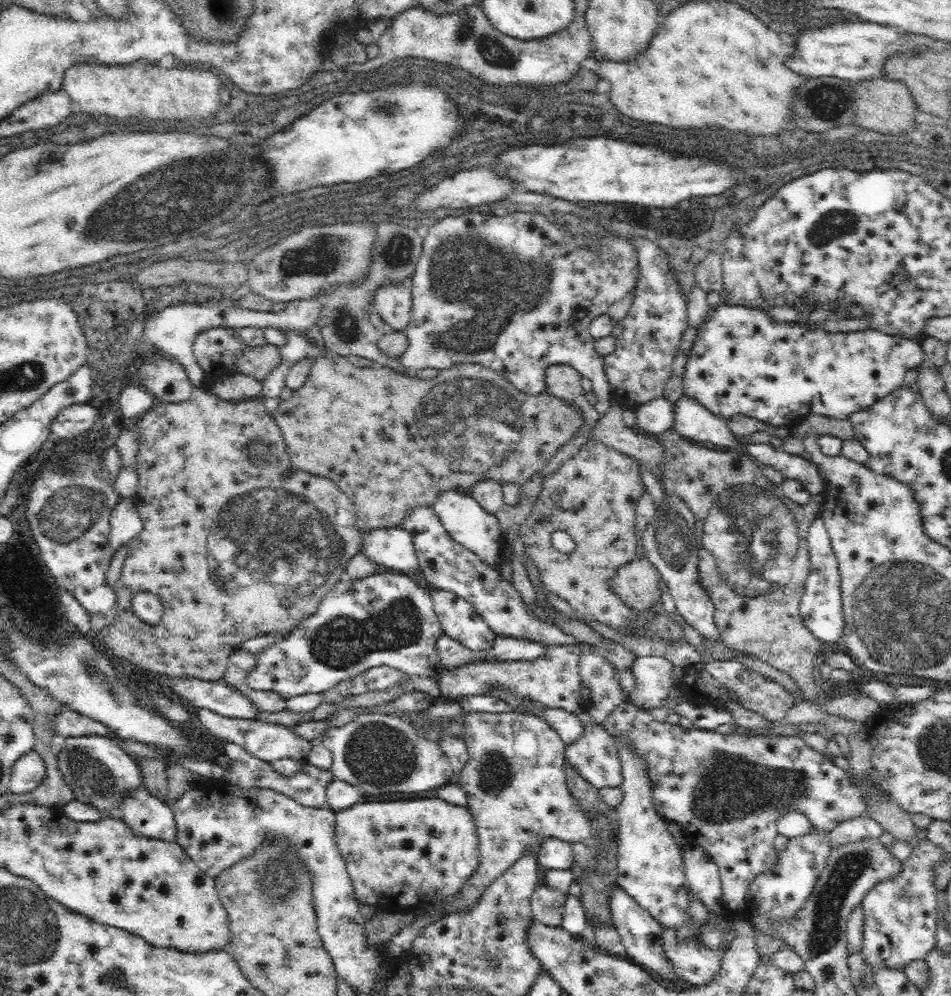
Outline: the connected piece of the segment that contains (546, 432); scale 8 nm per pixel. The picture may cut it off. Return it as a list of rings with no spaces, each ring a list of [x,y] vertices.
[[[333,353],[315,360],[309,367],[308,375],[305,376],[305,384],[299,390],[294,391],[287,401],[281,400],[272,415],[280,427],[285,442],[285,452],[292,468],[332,479],[354,503],[357,516],[356,524],[363,532],[402,526],[414,508],[418,508],[418,506],[432,508],[436,500],[440,498],[440,494],[448,491],[470,491],[471,486],[480,481],[492,480],[499,482],[502,486],[524,484],[528,478],[541,472],[545,464],[556,454],[556,451],[566,442],[572,440],[572,437],[579,433],[583,425],[581,412],[573,404],[566,403],[563,399],[546,392],[538,395],[519,392],[507,378],[504,378],[498,371],[492,370],[491,367],[483,366],[482,363],[456,363],[454,366],[439,370],[435,378],[425,380],[396,372],[386,366],[356,367],[350,363],[348,357]]]

